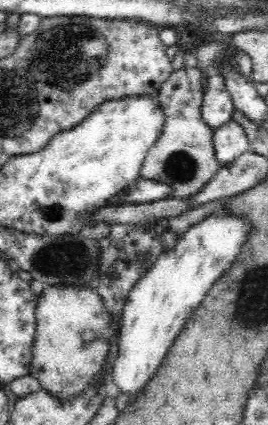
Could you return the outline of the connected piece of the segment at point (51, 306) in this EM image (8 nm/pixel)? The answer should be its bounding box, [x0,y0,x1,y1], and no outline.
[30,284,112,400]

